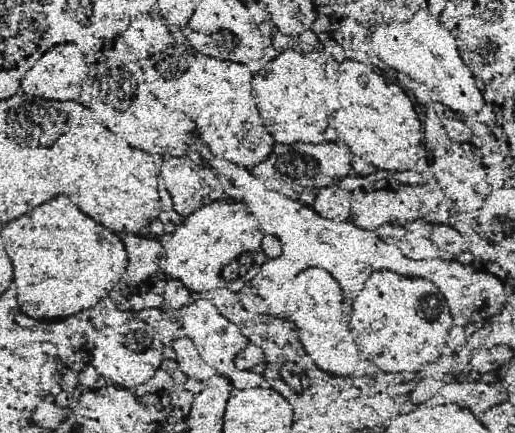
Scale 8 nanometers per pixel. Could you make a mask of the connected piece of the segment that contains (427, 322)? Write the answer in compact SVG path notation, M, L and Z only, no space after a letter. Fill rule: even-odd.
M381 270L367 278L355 298L349 328L361 358L369 360L379 372L407 374L419 372L425 364L441 358L445 336L451 328L451 314L431 282Z

